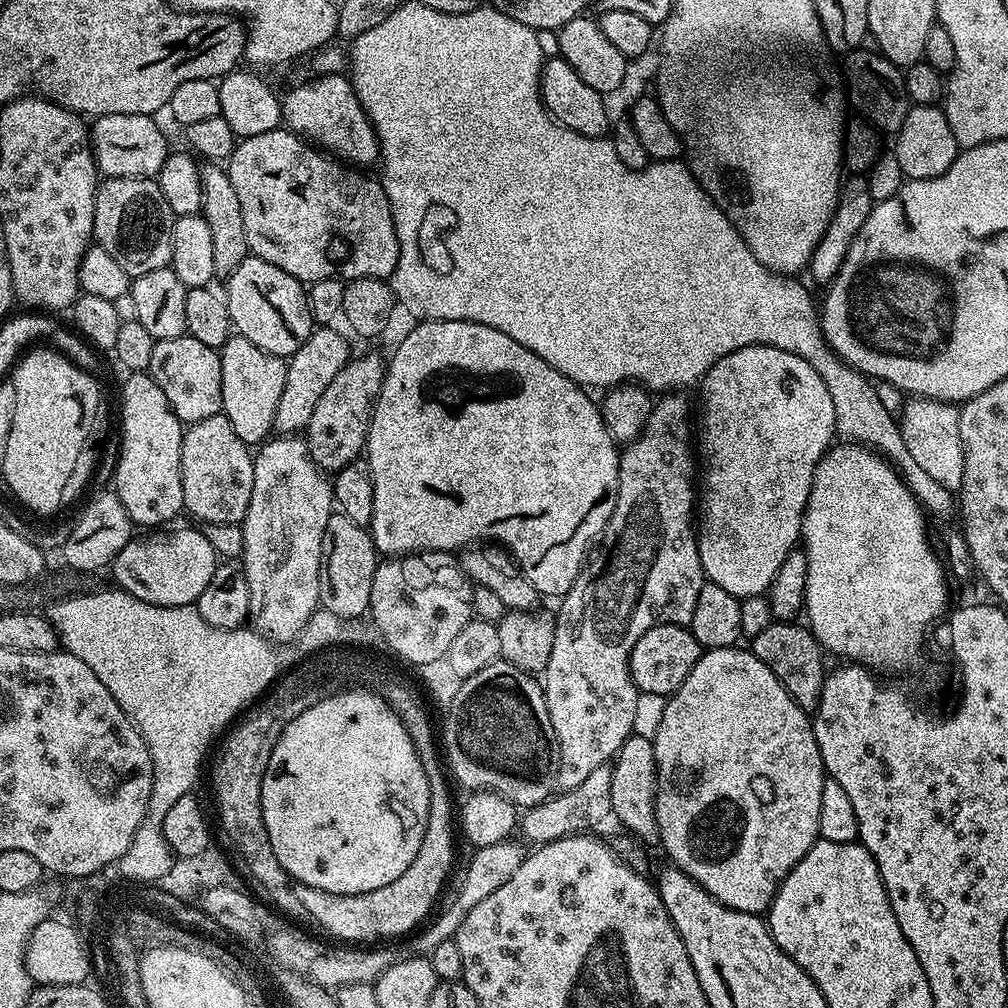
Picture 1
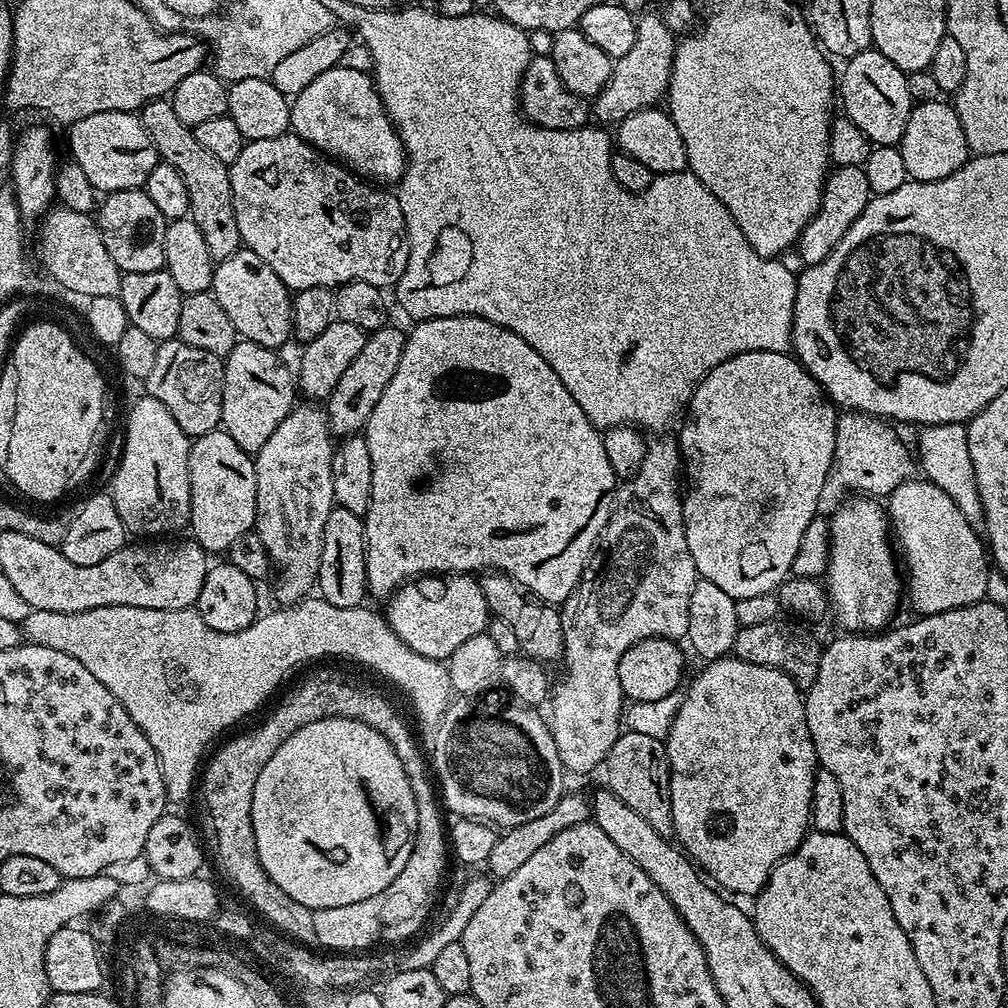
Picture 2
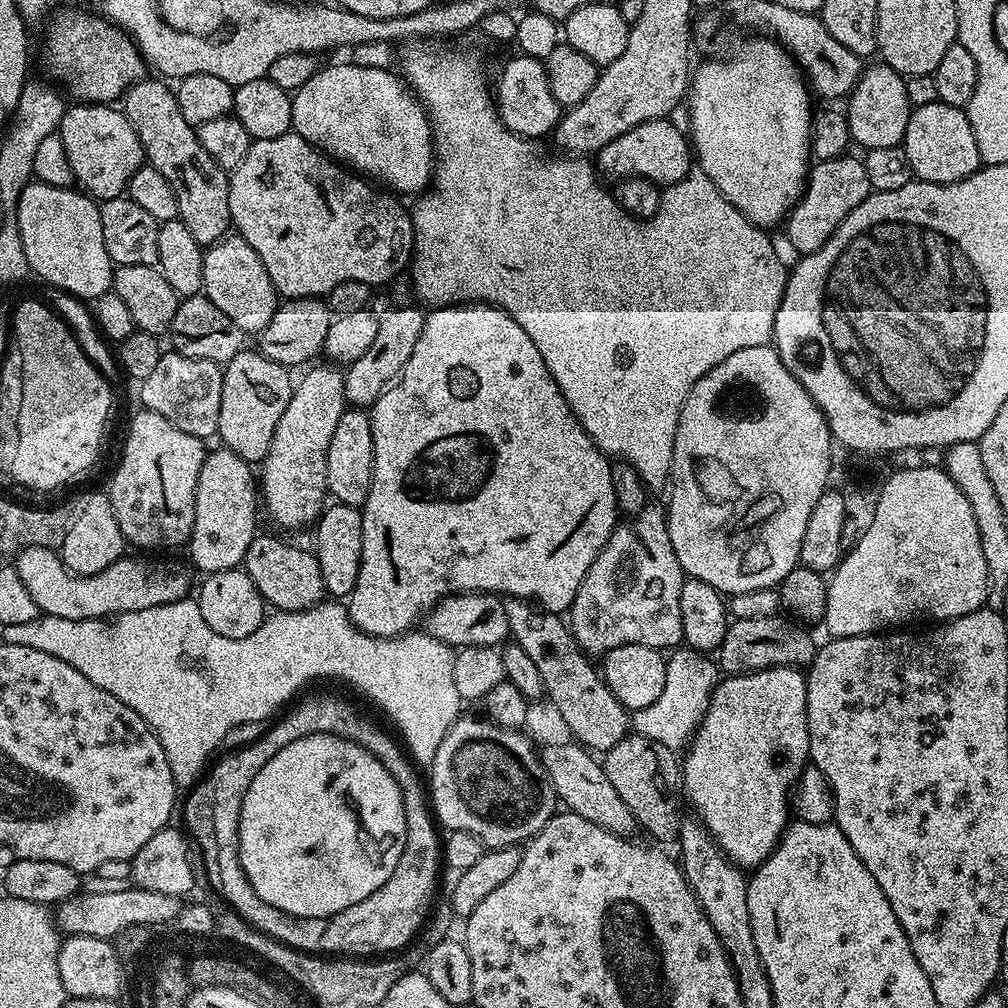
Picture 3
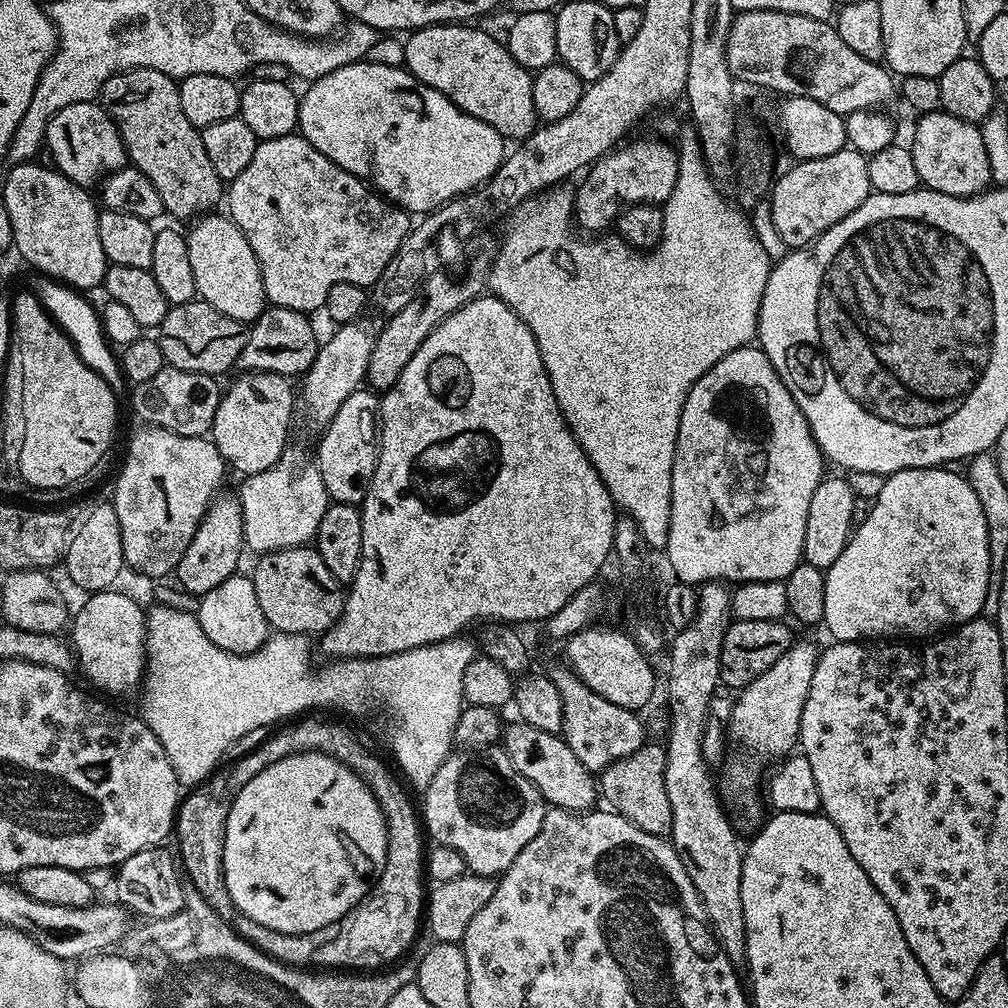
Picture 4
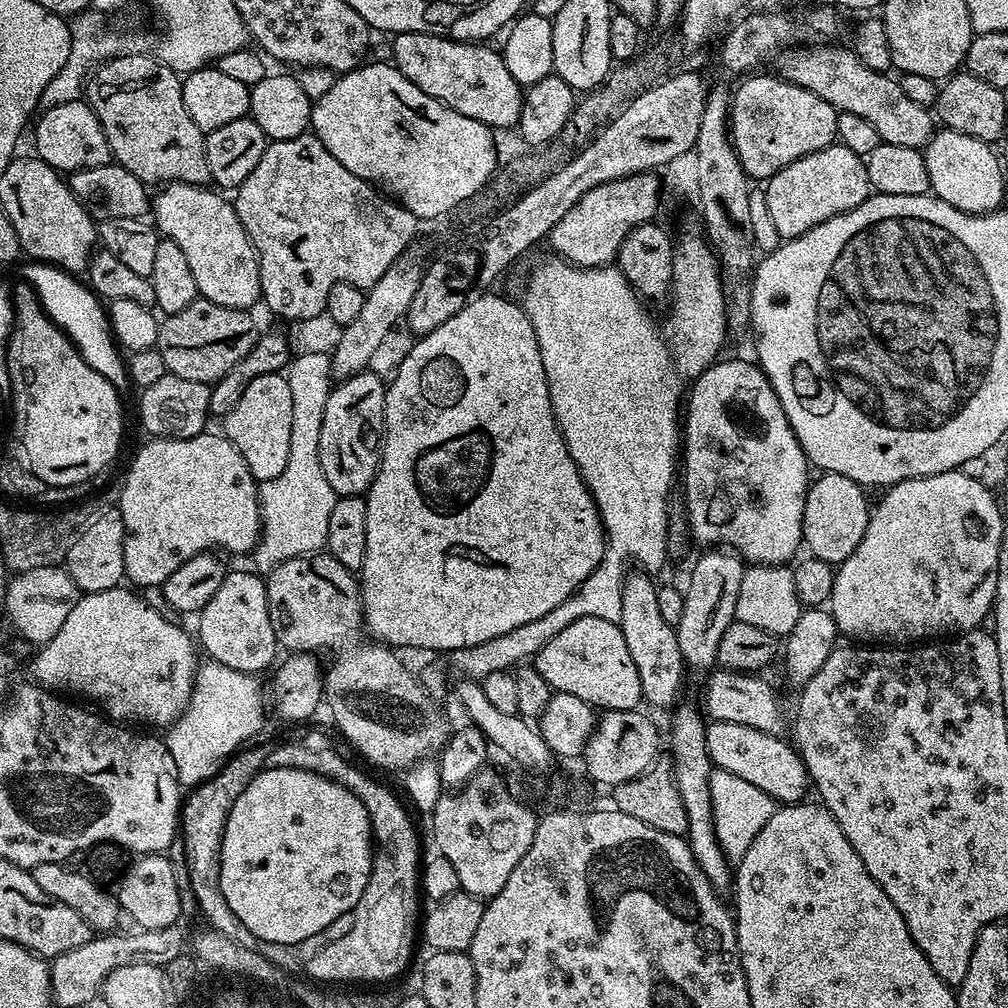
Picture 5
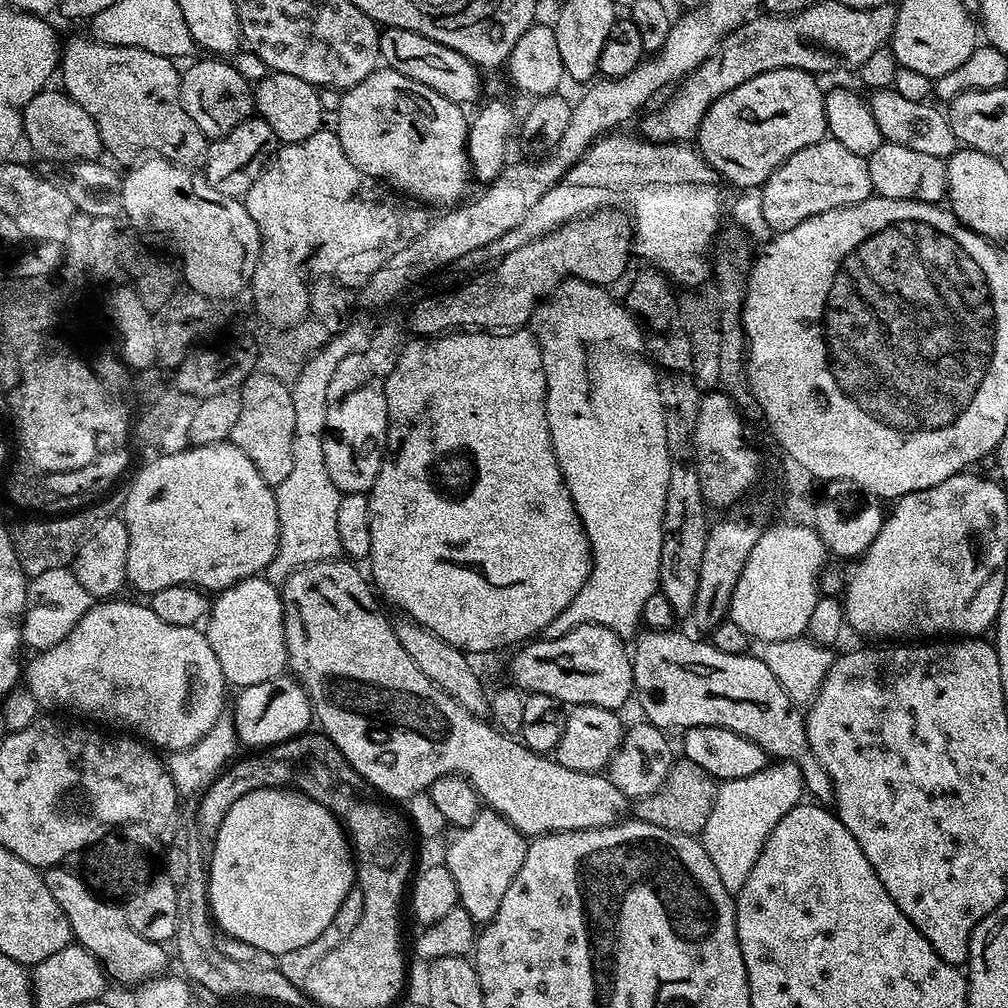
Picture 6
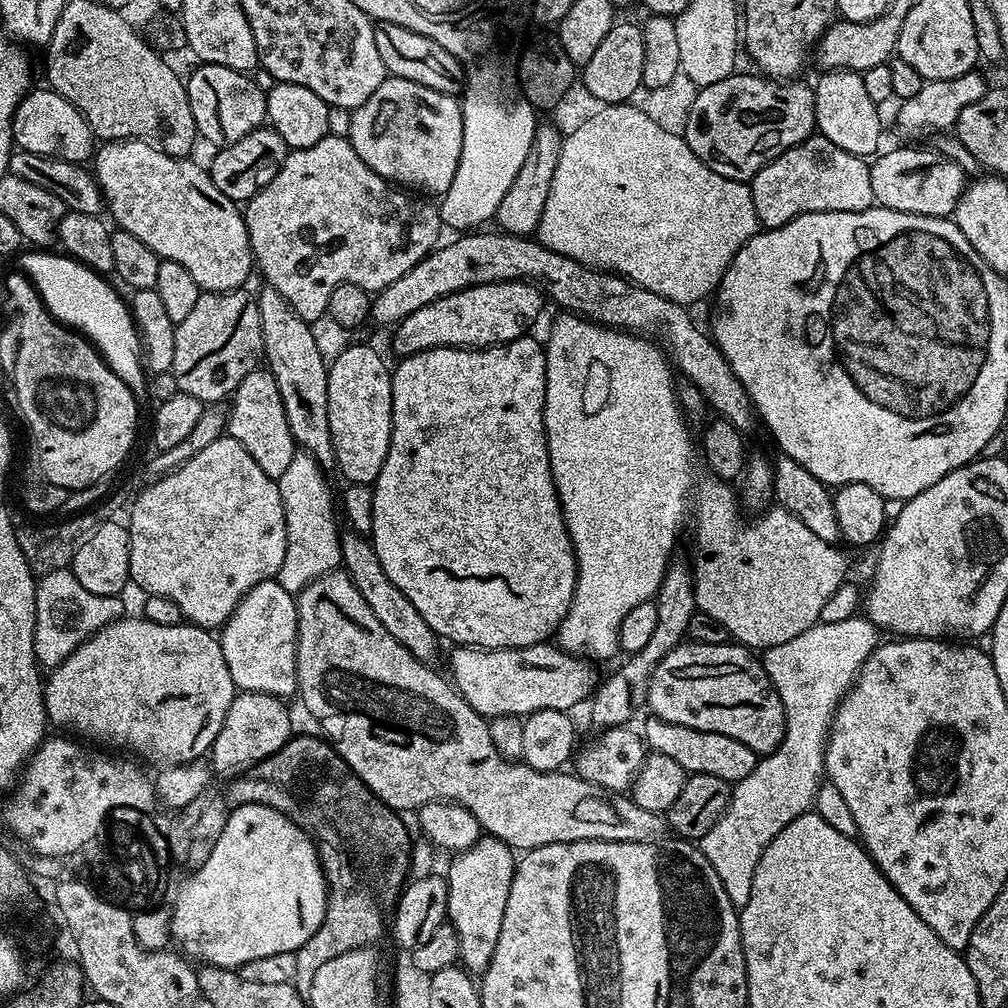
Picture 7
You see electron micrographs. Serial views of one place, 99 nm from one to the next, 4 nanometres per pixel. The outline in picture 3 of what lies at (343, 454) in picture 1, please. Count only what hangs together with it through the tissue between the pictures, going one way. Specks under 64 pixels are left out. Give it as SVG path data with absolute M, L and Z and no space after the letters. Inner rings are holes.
M419 307L416 308L396 308L393 312L384 312L380 316L374 342L360 358L349 363L344 372L344 398L349 405L360 410L371 409L376 399L388 391L393 381L399 377L410 354L414 354L414 342L418 342L418 334L422 334L425 313Z

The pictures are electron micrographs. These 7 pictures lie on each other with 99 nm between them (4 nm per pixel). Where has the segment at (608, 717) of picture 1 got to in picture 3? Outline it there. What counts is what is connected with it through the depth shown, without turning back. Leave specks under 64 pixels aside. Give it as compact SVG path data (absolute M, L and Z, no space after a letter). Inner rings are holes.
M649 502L637 516L617 523L582 586L578 586L570 609L573 638L581 651L592 658L603 657L605 652L627 644L675 649L684 638L678 597L685 579L678 554L670 546L665 509Z

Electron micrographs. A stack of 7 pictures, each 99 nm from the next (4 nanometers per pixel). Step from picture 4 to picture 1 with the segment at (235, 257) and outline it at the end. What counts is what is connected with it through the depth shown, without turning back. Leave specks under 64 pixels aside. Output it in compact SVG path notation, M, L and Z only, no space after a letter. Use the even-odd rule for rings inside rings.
M250 254L227 277L226 284L232 327L239 335L254 342L254 346L275 356L289 358L314 331L305 285L286 274L286 270L278 270L278 266Z

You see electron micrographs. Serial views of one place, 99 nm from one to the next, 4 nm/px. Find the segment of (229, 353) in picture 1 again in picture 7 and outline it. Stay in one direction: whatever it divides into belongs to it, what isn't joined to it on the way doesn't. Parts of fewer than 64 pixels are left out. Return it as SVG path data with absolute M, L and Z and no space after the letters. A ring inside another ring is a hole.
M257 370L242 378L242 382L230 397L227 435L233 436L243 446L246 454L250 454L250 458L254 458L258 466L262 466L262 470L271 480L277 481L289 469L291 459L298 451L298 445L291 436L282 394L279 393L270 371Z

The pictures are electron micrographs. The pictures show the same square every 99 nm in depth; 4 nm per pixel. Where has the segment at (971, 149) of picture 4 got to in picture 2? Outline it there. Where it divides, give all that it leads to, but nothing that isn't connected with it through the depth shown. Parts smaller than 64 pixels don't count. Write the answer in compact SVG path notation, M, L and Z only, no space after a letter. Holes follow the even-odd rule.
M943 99L926 100L917 103L906 122L906 130L898 145L902 162L906 162L906 174L909 180L934 182L954 174L970 158L970 149L962 122L951 103L944 104Z

